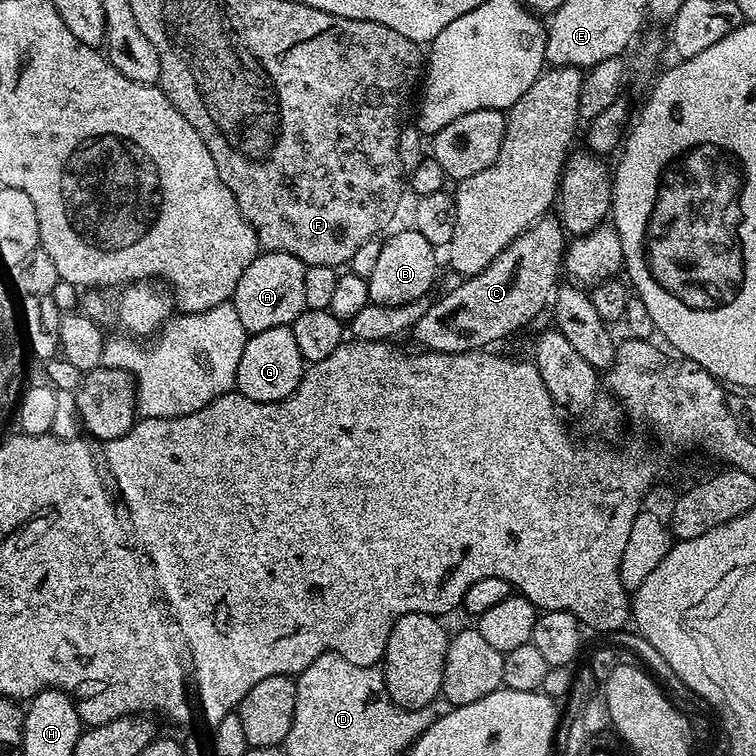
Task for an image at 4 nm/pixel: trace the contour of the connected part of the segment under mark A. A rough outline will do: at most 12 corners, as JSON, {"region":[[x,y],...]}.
{"region":[[261,251],[230,303],[248,333],[304,312],[306,265]]}

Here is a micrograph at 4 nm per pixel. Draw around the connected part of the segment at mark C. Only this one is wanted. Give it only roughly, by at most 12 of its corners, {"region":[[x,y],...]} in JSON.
{"region":[[537,220],[410,336],[474,352],[549,307],[566,233]]}

